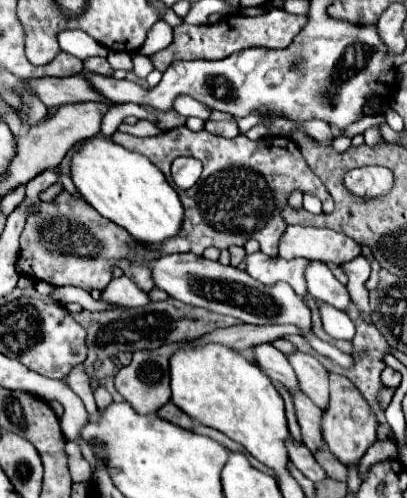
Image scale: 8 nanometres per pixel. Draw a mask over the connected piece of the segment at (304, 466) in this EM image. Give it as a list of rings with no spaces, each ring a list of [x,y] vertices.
[[[288,438],[288,454],[292,464],[312,482],[320,482],[326,480],[326,472],[320,468],[320,464],[316,462],[316,458],[312,456],[312,452],[306,446],[296,446],[292,438]]]

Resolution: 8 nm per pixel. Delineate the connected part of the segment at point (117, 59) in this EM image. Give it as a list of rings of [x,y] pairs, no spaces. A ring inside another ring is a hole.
[[[108,52],[108,62],[114,70],[118,70],[118,68],[124,68],[126,72],[132,70],[132,62],[130,62],[128,52]]]

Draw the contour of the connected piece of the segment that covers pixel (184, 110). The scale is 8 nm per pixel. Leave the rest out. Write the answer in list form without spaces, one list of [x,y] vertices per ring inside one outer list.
[[[180,96],[176,102],[174,102],[174,110],[182,116],[202,118],[202,120],[208,120],[210,118],[210,108],[192,100],[190,96]]]

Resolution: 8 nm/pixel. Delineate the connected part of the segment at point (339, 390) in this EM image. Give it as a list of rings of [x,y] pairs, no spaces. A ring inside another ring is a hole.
[[[330,374],[330,406],[324,410],[322,418],[322,434],[330,452],[344,466],[354,466],[366,454],[368,446],[378,440],[376,430],[378,430],[378,420],[372,408],[368,406],[366,398],[360,394],[360,390],[346,376]]]

